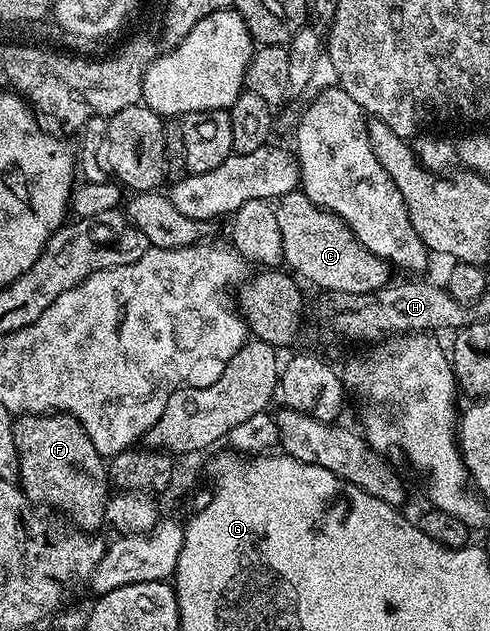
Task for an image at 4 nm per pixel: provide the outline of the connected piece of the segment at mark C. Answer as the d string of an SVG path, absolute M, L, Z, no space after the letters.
M302 191L286 193L274 202L278 228L281 231L281 247L286 268L296 278L309 281L319 291L329 293L372 293L383 289L389 283L388 266L374 257L353 235L351 228L335 213L317 207Z

